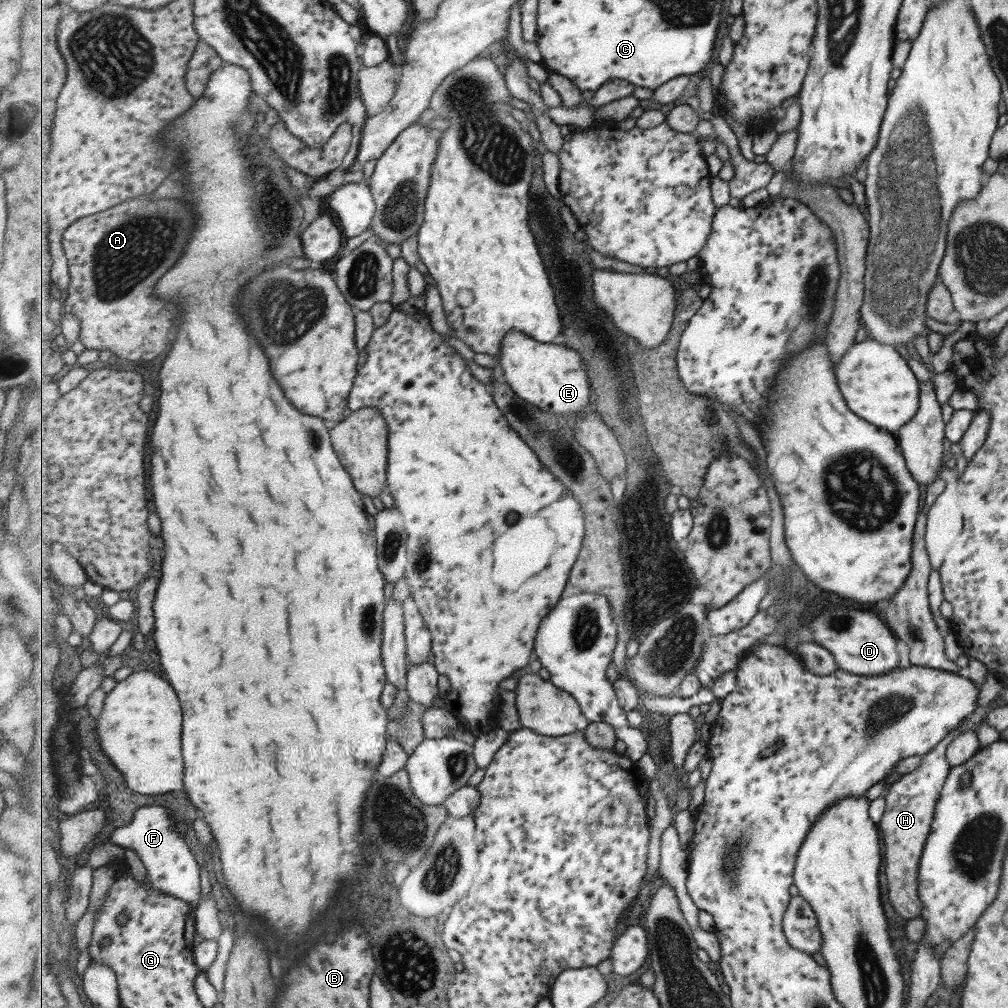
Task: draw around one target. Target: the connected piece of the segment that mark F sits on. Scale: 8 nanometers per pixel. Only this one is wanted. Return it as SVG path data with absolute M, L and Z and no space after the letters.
M151 804L138 808L128 825L119 827L112 832L111 842L121 848L134 851L147 870L151 884L163 894L171 894L175 898L183 898L192 906L199 904L201 894L201 866L193 856L191 848L183 840L182 833L175 831L171 810L167 806Z

